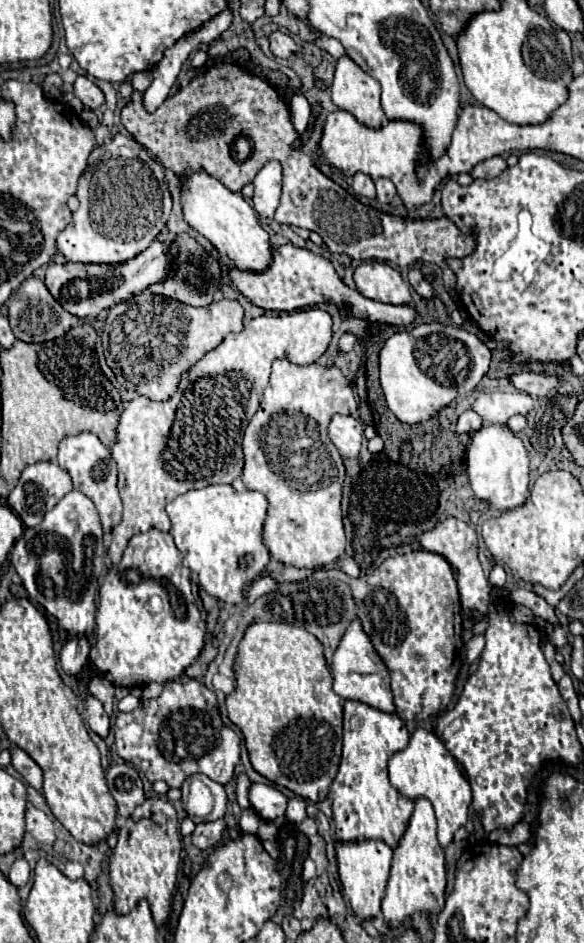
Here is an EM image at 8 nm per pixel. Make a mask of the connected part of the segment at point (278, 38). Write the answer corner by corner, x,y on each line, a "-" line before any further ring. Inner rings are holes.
279,30
269,34
269,48
277,58
287,58
291,52
297,52
297,44
293,42
293,38

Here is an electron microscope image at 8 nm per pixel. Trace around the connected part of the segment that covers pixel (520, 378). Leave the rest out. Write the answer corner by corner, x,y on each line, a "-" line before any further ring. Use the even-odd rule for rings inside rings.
521,372
521,374
511,374
509,376
511,384
521,390
527,392
531,396
547,396
549,390
557,388
557,376
547,376
547,374
535,374
535,372

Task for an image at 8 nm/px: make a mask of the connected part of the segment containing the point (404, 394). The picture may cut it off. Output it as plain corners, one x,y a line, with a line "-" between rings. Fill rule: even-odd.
423,322
411,330
403,330
387,338
379,352
381,386
389,410
403,424
419,424
433,418
441,408
449,406
463,392
481,382
491,360
489,348
463,328
439,322

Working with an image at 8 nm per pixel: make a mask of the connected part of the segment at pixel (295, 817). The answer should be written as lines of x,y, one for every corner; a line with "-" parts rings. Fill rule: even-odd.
291,798
289,804
287,804
287,812
285,812
287,820
295,824
301,823
301,820
307,816
306,807
307,803
305,800
301,800
301,798

